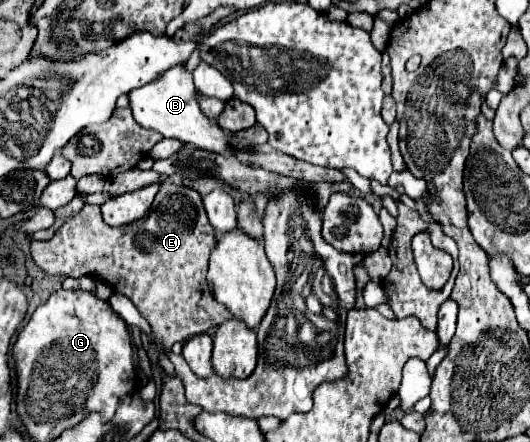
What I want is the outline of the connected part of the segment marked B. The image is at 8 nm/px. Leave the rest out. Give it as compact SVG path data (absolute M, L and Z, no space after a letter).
M182 65L172 67L168 75L162 79L156 79L154 83L148 83L140 89L130 91L130 107L134 113L134 119L148 129L154 129L162 133L164 137L178 139L182 143L188 143L198 149L208 149L222 155L246 155L250 153L248 147L238 147L232 143L232 133L224 131L216 119L210 119L200 111L198 105L198 89L192 81L192 73L188 73Z

